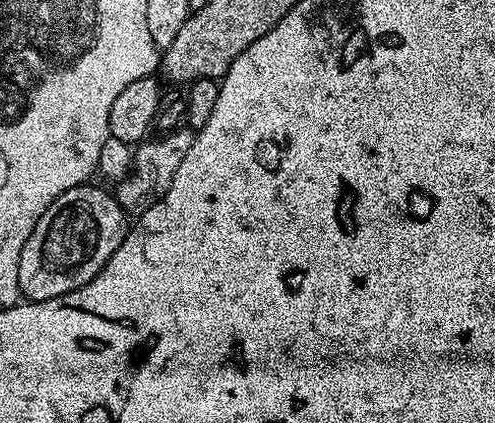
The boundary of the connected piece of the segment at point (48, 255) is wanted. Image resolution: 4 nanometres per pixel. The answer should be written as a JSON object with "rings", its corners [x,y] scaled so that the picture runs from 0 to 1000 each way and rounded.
{"rings":[[[172,433],[117,461],[53,565],[36,612],[36,669],[57,712],[109,707],[182,669],[222,603],[238,593],[255,548],[251,492],[220,449],[194,456],[190,440]]]}

